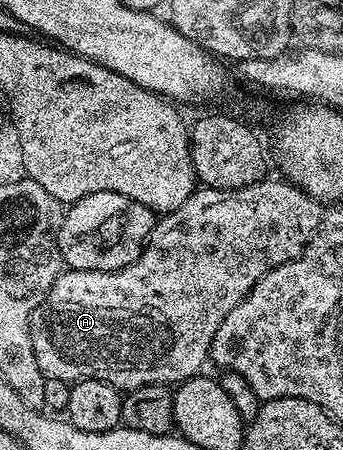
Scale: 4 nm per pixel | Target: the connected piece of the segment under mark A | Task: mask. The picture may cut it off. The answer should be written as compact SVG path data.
M264 180L236 190L208 190L206 188L196 189L194 194L181 204L181 208L171 210L162 215L156 221L151 239L147 242L143 254L133 264L129 264L120 270L109 272L97 272L96 270L72 270L64 269L59 279L49 288L47 299L31 314L31 335L33 336L33 356L37 356L37 364L41 368L43 377L46 379L56 378L65 380L69 384L81 380L101 380L105 384L114 386L120 392L136 390L142 386L157 386L160 384L178 384L187 378L194 378L200 373L203 365L208 365L213 336L217 328L221 328L221 320L245 300L245 296L270 270L281 264L291 262L303 254L304 248L315 234L319 221L324 216L325 210L318 198L311 198L300 190L298 186L291 185L286 180L271 182Z

